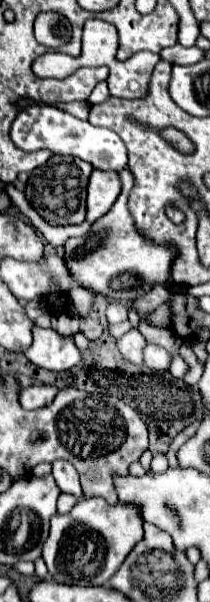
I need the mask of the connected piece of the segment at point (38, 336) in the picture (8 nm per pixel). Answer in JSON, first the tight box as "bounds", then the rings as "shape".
{"bounds":[25,329,81,371],"shape":[[[33,329],[33,343],[25,351],[25,357],[47,371],[67,371],[81,361],[81,353],[73,339],[61,337],[53,329]]]}

